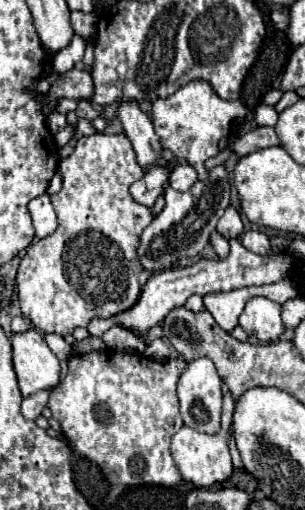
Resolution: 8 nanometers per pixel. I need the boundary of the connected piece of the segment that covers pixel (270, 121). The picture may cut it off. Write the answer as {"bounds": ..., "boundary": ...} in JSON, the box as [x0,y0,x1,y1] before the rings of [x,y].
{"bounds":[256,106,278,126],"boundary":[[[258,106],[256,108],[256,124],[258,126],[274,126],[278,120],[278,112],[272,106]]]}

